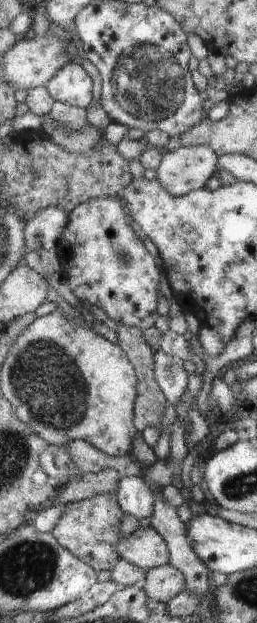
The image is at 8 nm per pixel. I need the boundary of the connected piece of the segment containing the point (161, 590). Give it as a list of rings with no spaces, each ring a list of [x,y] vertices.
[[[163,565],[147,571],[144,578],[143,590],[151,600],[167,604],[186,588],[186,578],[175,565]]]

